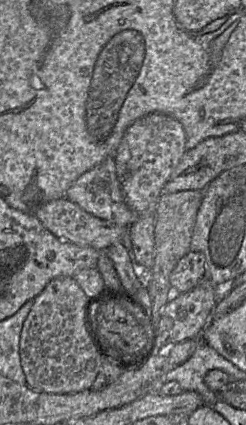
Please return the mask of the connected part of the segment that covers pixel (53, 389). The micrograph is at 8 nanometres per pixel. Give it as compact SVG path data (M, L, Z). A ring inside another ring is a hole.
M74 277L54 278L33 299L33 306L22 326L19 347L28 387L52 394L91 389L102 366L102 359L84 326L84 307L88 299Z

